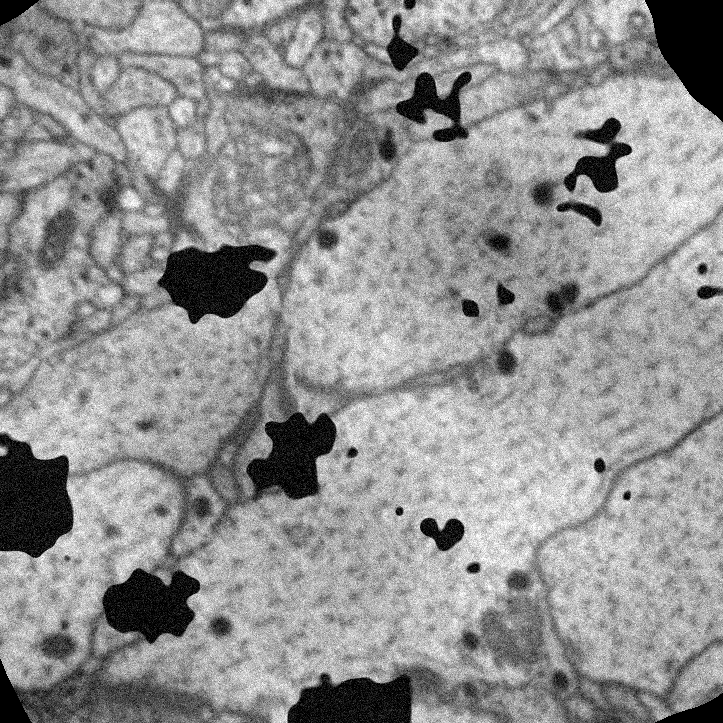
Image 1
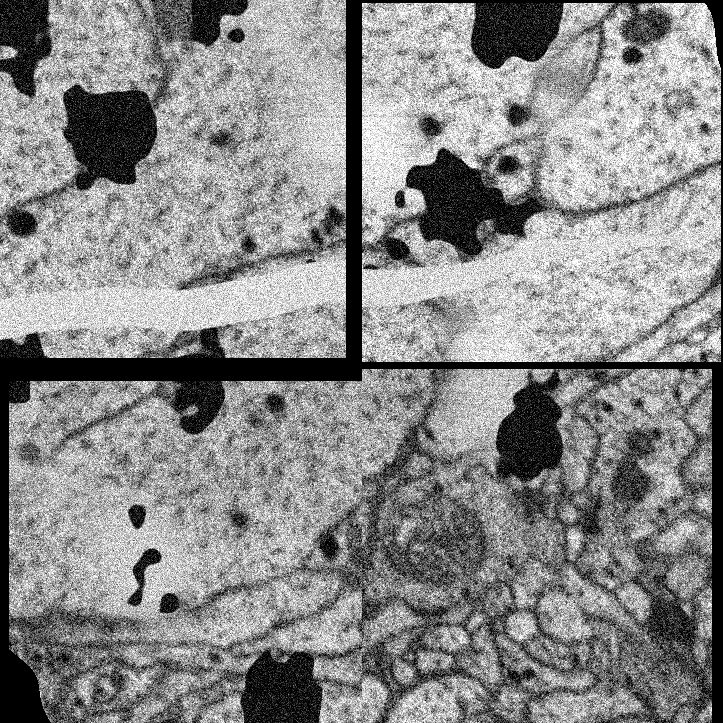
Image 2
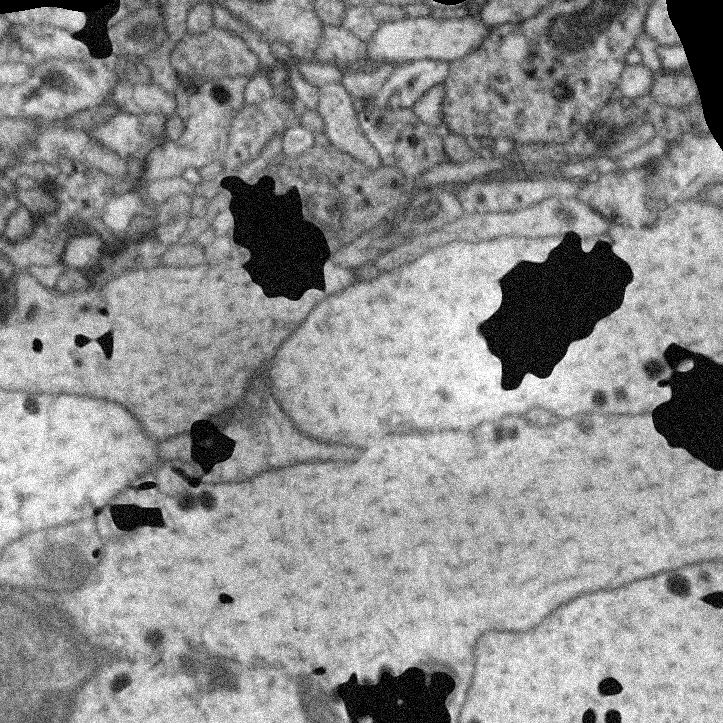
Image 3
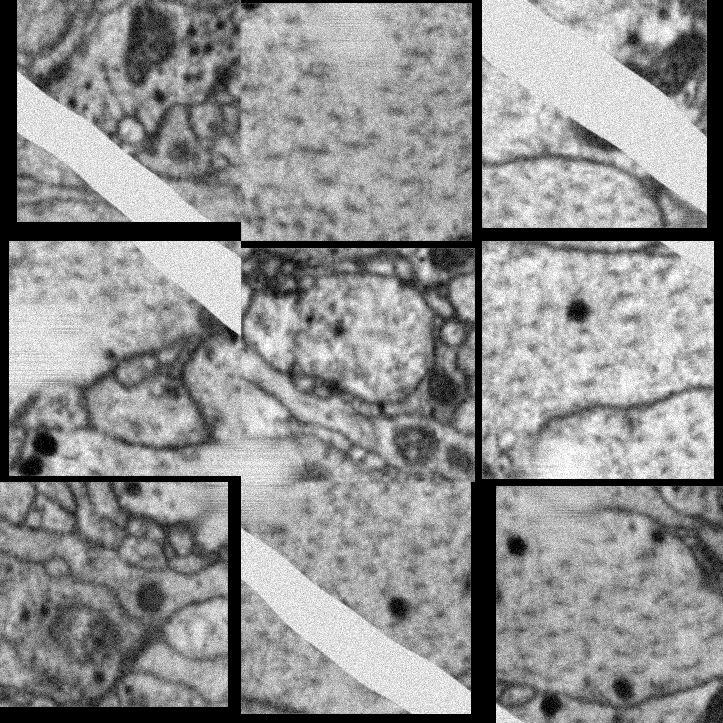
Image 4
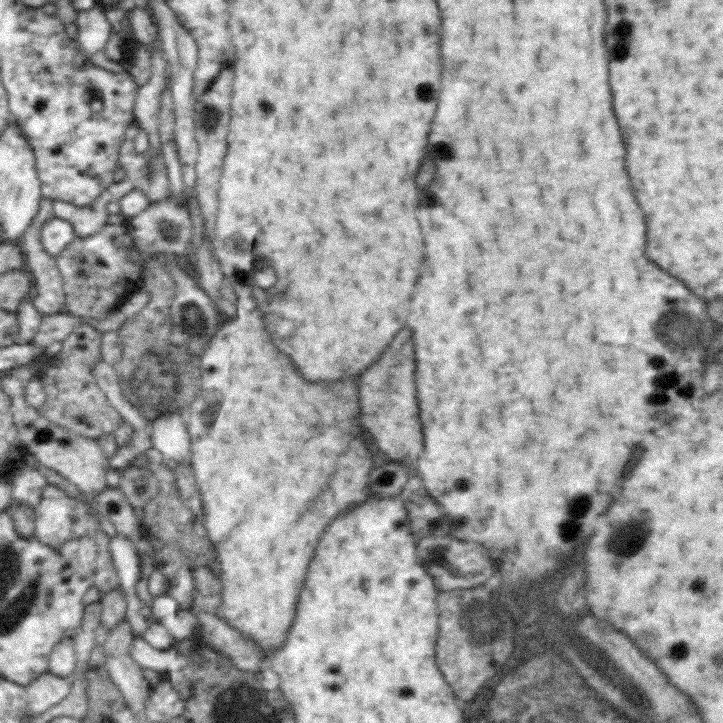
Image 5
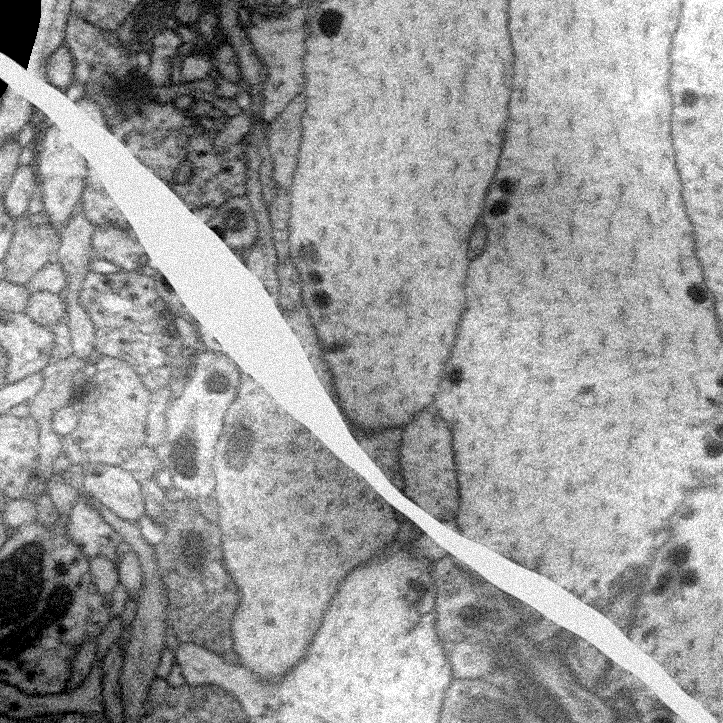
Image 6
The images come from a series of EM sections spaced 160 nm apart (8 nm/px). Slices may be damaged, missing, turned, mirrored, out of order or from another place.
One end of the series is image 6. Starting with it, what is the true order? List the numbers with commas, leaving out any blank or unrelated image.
6, 5, 3, 1, 2, 4

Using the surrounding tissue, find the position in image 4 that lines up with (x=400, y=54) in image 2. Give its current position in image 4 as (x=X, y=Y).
(x=341, y=108)

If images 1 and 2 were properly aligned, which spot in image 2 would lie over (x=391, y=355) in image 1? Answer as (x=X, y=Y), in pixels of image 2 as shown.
(x=294, y=336)

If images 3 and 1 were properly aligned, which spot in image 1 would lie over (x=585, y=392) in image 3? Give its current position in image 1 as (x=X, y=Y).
(x=571, y=280)

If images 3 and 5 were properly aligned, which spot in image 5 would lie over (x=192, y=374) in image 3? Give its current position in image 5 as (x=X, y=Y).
(x=306, y=476)

